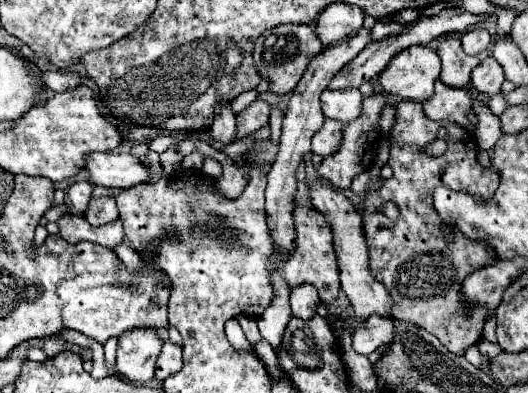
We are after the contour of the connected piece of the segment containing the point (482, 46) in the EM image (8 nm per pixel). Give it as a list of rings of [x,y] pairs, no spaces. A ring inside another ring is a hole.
[[[470,29],[464,33],[462,37],[462,47],[466,51],[466,55],[478,55],[482,51],[486,51],[492,43],[492,35],[486,31],[486,29]]]

